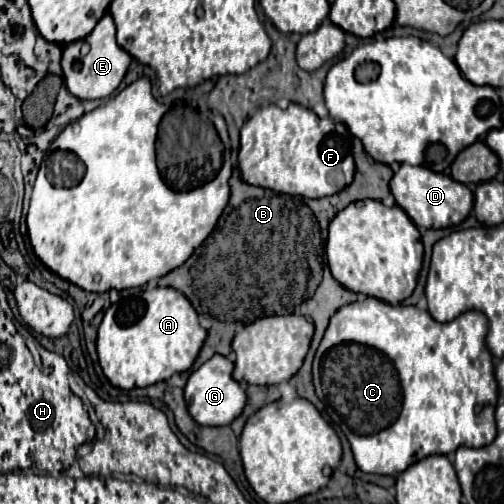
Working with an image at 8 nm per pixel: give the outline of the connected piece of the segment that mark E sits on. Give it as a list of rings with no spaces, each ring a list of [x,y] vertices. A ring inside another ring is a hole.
[[[106,12],[102,20],[96,24],[96,28],[84,40],[76,40],[64,48],[62,70],[64,70],[66,88],[70,94],[74,94],[80,100],[106,98],[120,86],[130,62],[132,62],[132,56],[124,48],[118,46],[114,20]],[[82,44],[86,44],[86,52],[82,52]]]

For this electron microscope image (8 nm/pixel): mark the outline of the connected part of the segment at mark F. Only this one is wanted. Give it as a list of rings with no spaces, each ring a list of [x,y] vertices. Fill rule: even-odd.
[[[292,102],[288,108],[262,106],[244,122],[238,158],[244,182],[290,196],[332,196],[354,178],[352,134],[348,128],[332,118],[318,118],[312,110]]]

